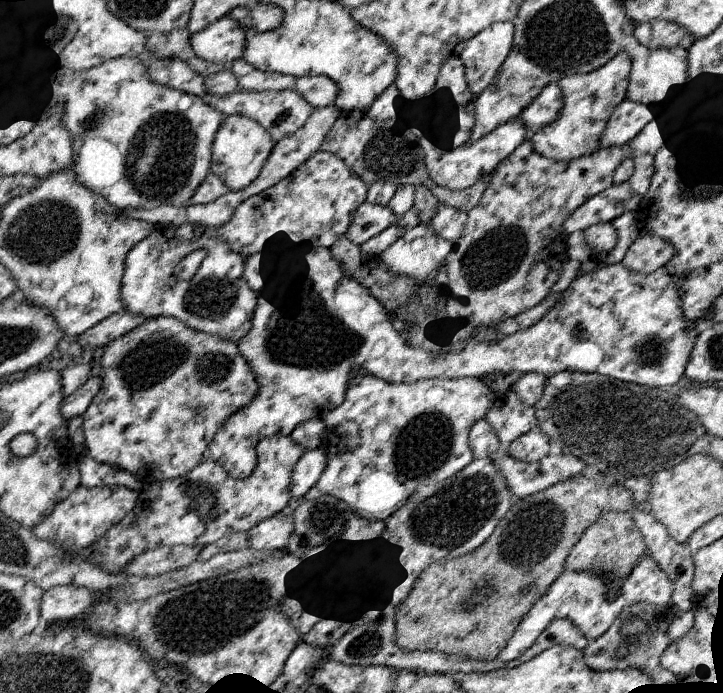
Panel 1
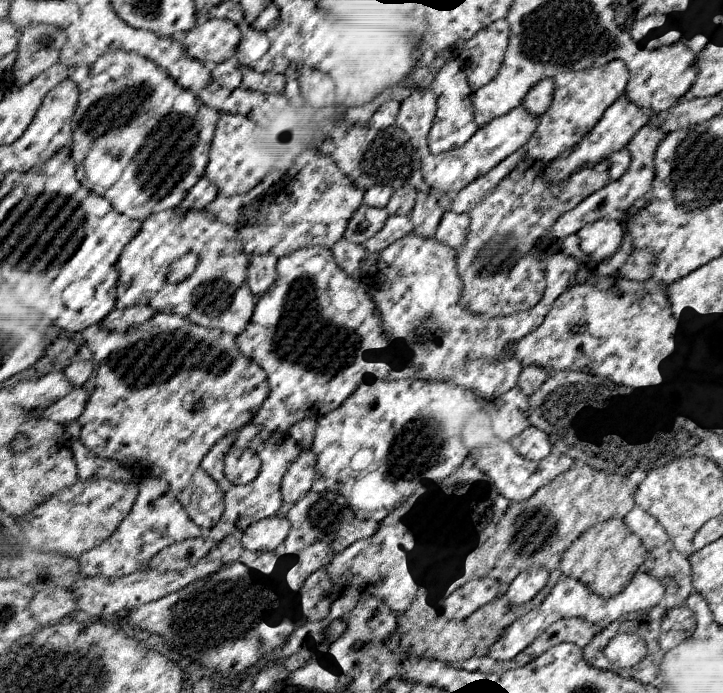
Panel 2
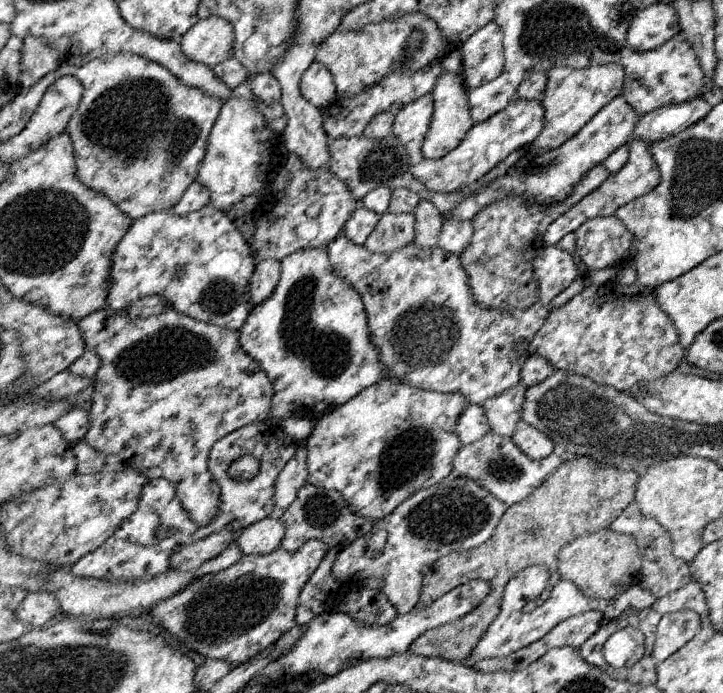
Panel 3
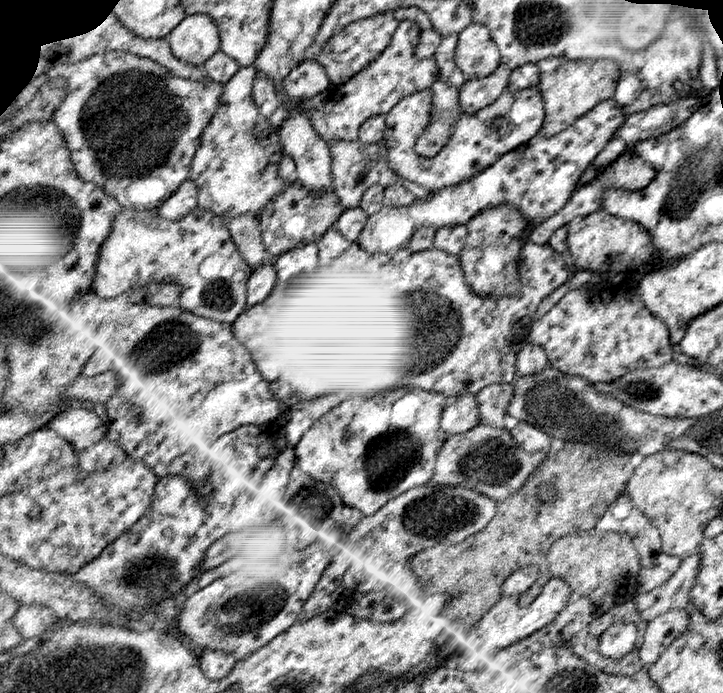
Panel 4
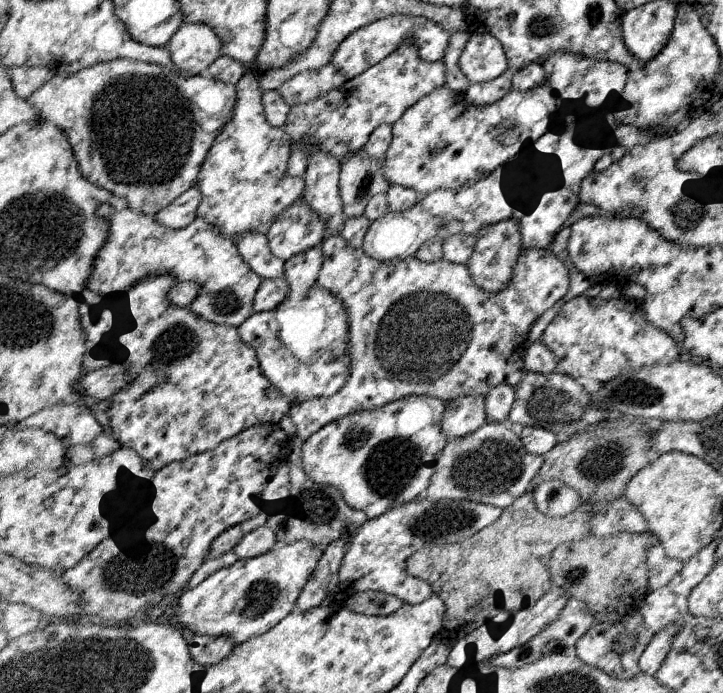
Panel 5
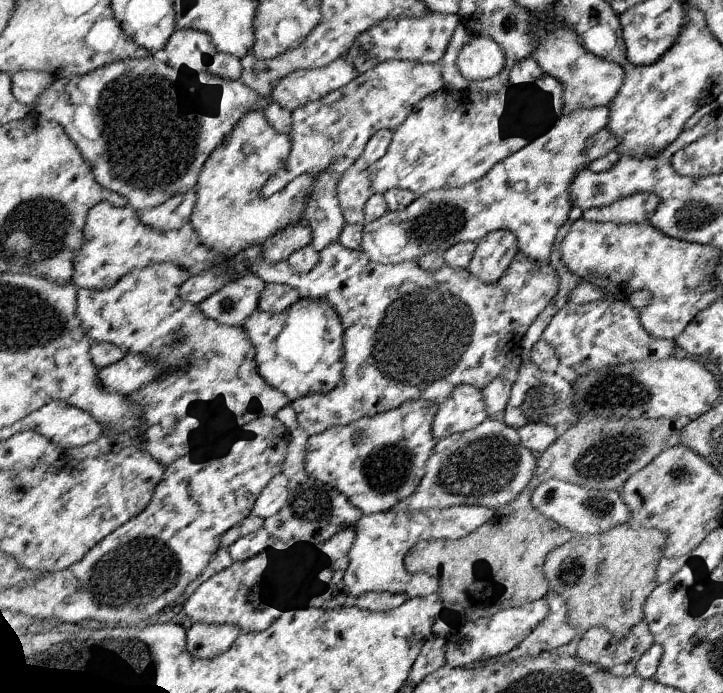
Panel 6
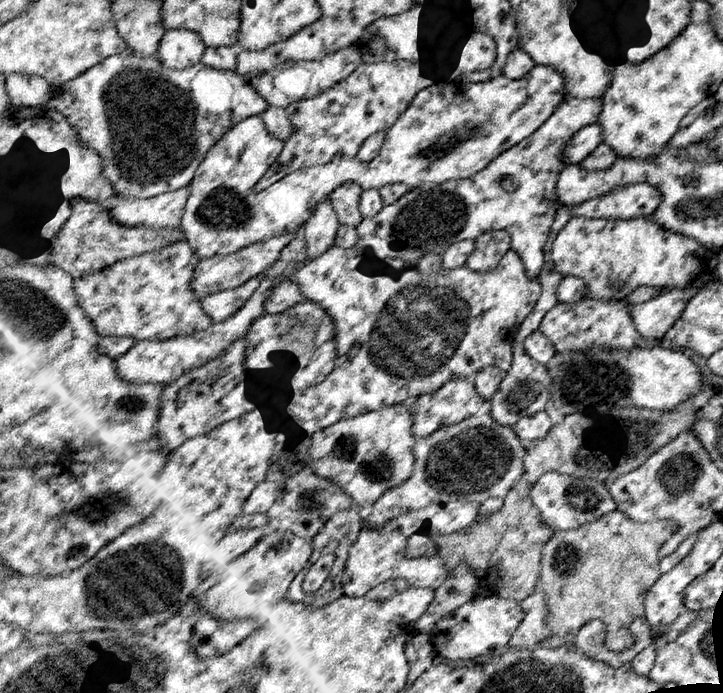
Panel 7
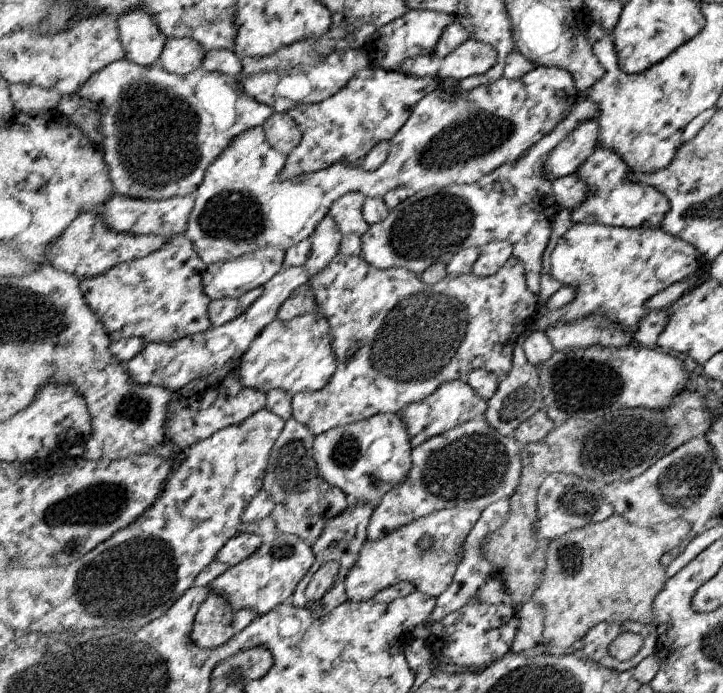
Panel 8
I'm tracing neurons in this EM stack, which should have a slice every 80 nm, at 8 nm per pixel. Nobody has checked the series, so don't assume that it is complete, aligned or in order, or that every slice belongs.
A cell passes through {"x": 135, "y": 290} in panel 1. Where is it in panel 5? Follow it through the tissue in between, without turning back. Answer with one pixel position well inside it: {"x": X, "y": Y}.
{"x": 140, "y": 246}

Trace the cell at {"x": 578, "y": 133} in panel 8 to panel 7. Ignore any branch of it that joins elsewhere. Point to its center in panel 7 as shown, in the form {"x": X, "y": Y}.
{"x": 589, "y": 138}

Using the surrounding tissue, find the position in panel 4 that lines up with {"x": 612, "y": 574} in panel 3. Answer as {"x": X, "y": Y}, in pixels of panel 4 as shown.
{"x": 606, "y": 570}

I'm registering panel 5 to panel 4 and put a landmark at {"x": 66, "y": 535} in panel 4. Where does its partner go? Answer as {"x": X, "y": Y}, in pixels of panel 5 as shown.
{"x": 60, "y": 531}

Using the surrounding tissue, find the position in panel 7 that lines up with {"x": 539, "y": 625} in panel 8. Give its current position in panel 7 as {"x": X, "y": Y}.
{"x": 535, "y": 619}

